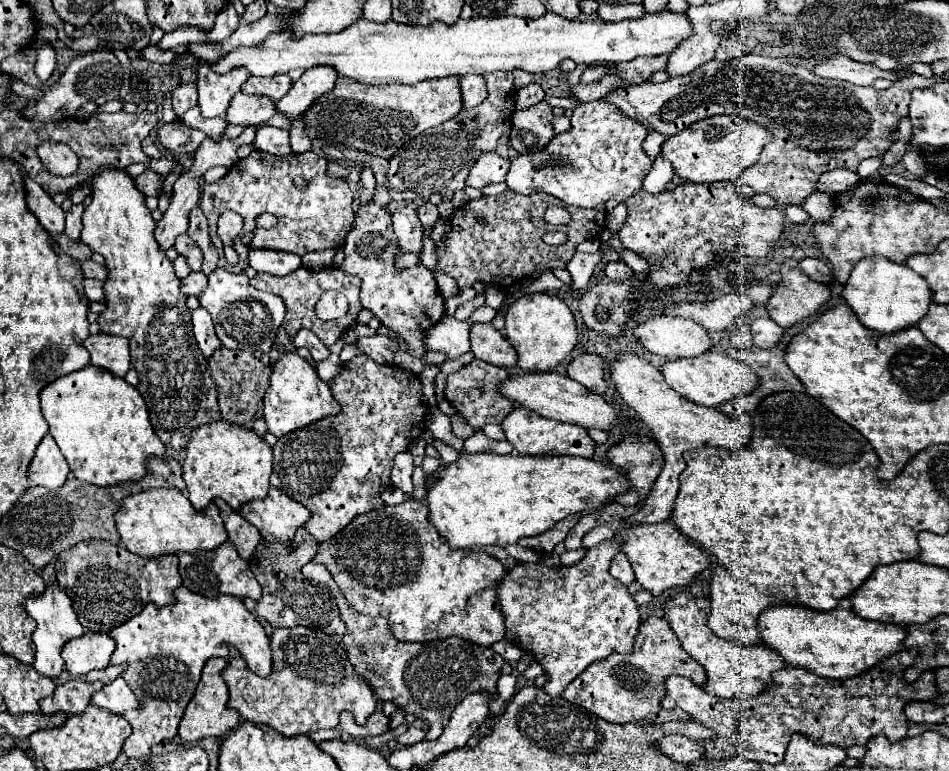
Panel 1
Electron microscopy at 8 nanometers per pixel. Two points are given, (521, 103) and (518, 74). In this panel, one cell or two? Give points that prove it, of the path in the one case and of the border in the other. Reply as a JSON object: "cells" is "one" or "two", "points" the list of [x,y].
{"cells":"two","points":[[517,90],[523,89],[524,87],[526,87],[526,85],[531,85],[533,82]]}

